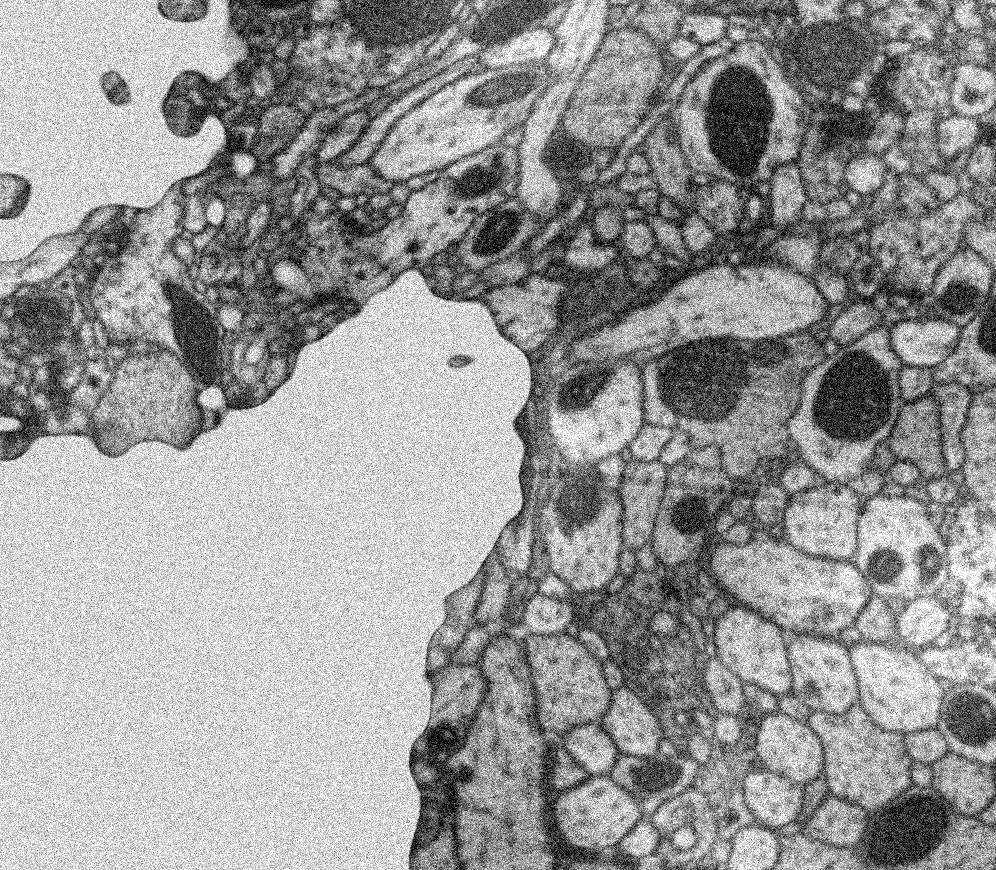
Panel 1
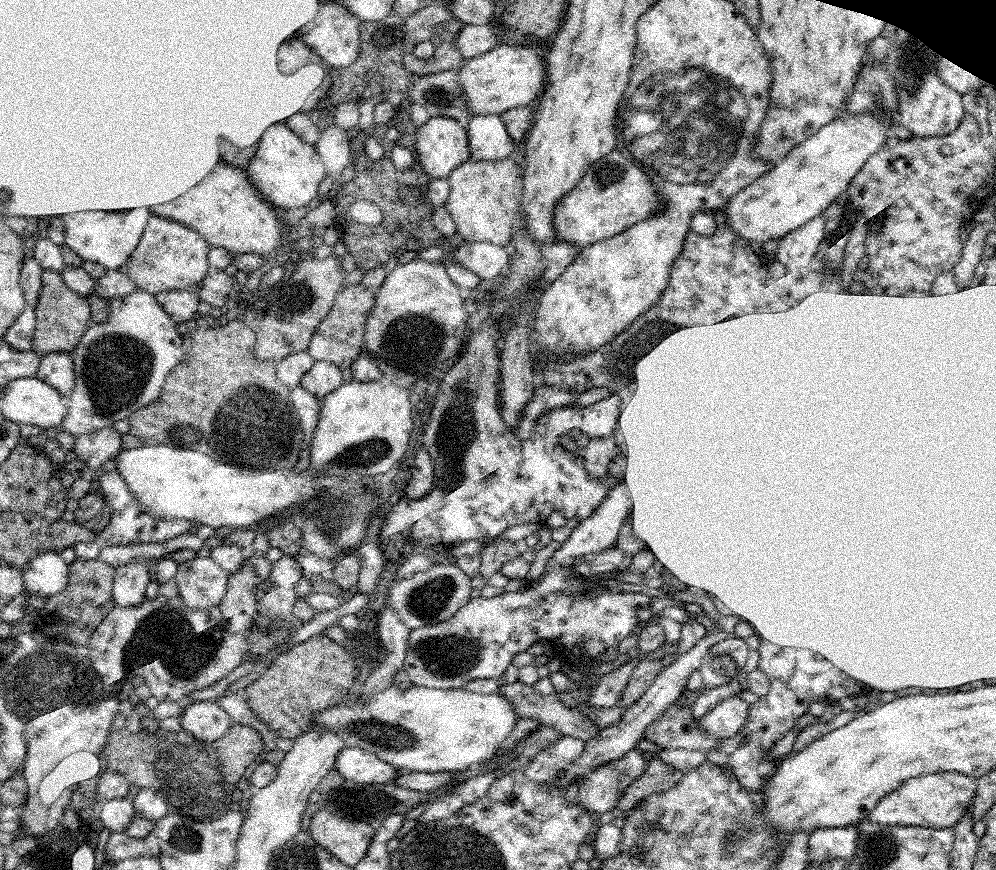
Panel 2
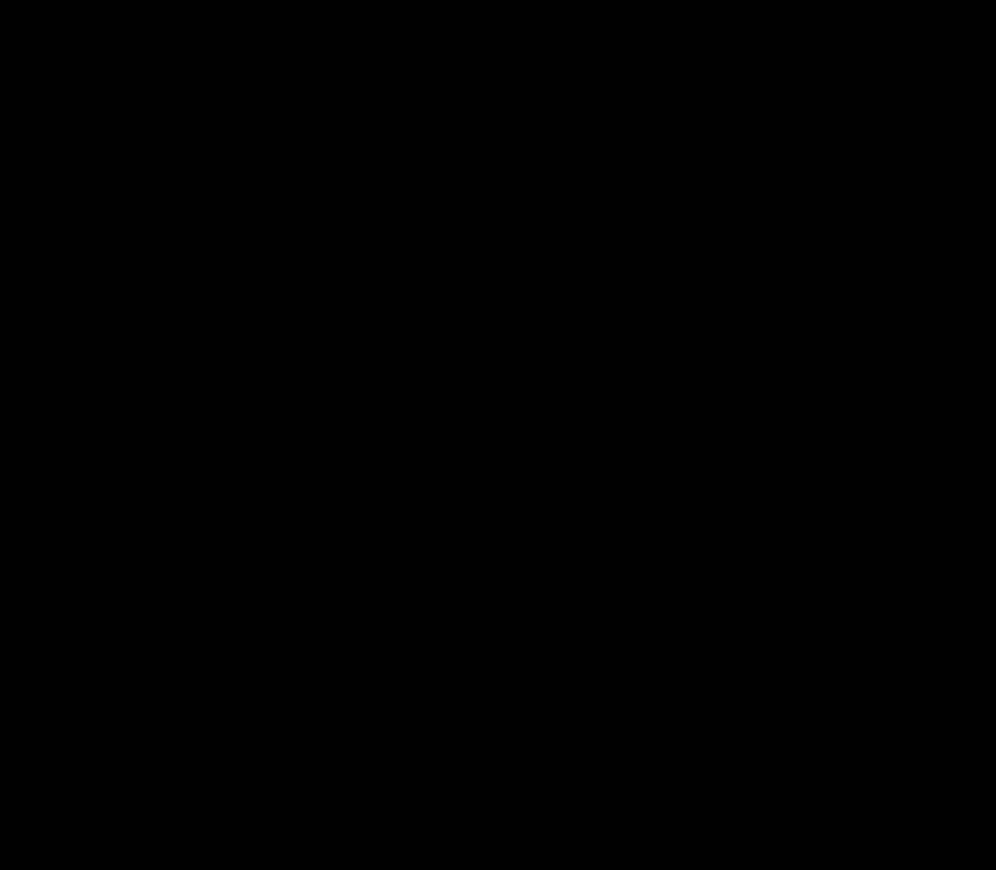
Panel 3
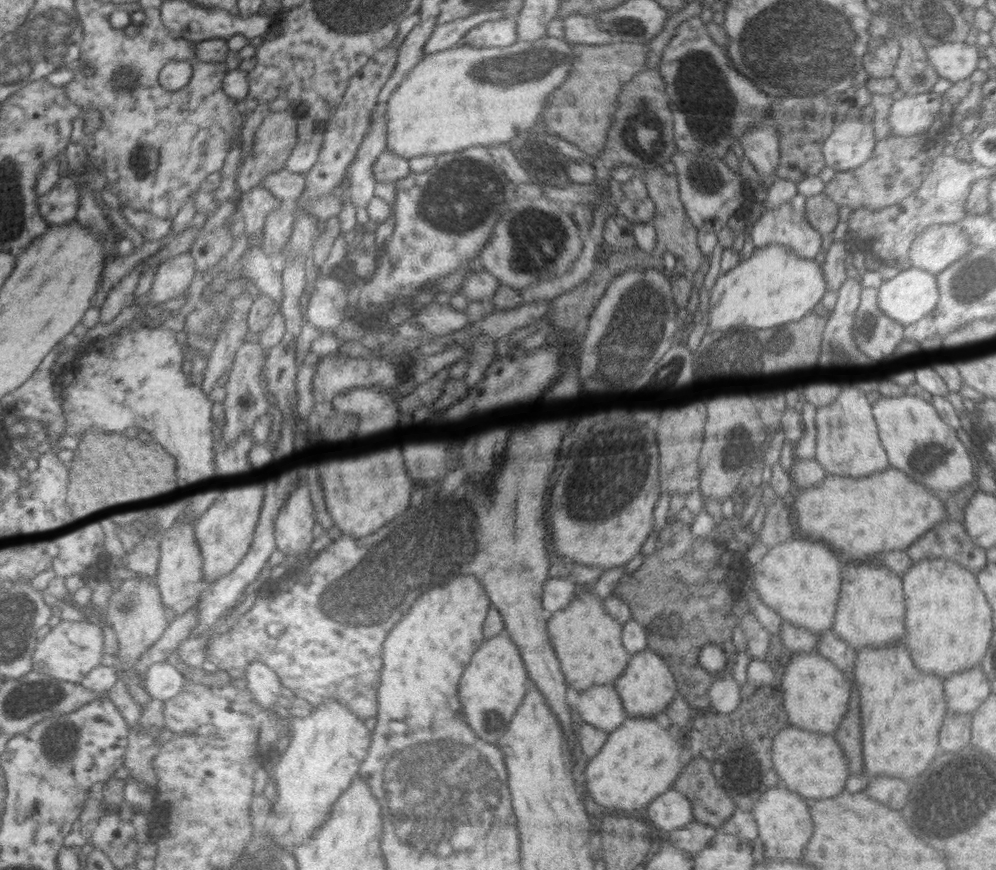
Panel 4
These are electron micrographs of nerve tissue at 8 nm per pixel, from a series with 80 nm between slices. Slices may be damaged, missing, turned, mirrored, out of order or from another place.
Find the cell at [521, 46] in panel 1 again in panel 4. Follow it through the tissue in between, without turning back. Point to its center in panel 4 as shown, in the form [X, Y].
[502, 32]

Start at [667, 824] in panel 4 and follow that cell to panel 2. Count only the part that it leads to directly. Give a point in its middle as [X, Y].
[471, 41]

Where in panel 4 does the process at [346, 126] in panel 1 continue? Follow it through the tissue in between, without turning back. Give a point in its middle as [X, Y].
[304, 156]

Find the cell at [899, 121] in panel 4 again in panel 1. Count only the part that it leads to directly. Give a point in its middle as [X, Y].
[953, 134]

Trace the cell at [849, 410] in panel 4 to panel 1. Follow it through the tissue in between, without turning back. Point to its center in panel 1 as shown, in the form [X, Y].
[825, 523]

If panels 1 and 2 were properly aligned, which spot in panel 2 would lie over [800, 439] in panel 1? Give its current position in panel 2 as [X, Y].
[175, 342]

